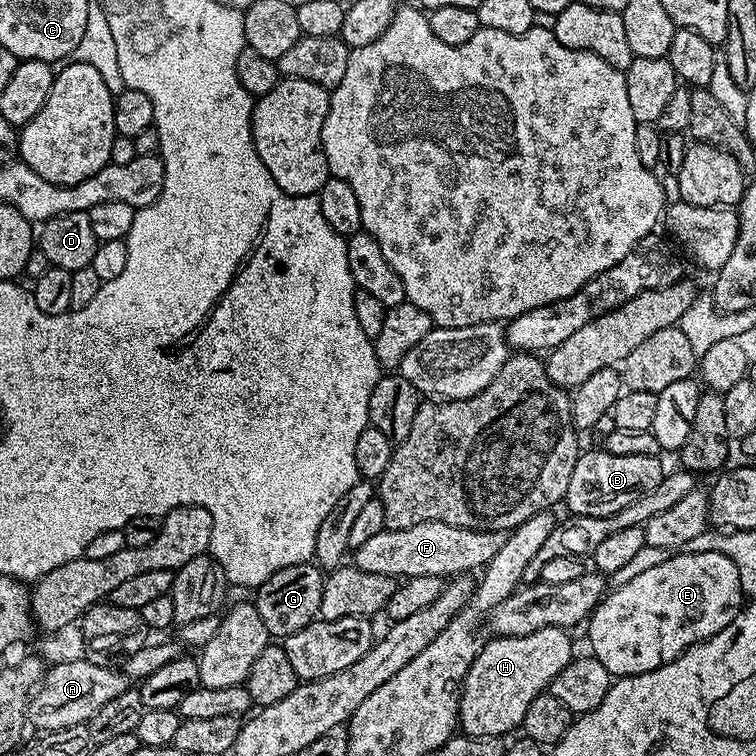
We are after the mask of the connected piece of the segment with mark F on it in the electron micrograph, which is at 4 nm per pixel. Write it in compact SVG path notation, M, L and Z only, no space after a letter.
M418 522L402 530L385 530L374 534L363 546L354 549L355 567L370 570L370 574L386 574L397 578L438 576L451 578L472 574L502 550L509 533L475 532L446 522Z

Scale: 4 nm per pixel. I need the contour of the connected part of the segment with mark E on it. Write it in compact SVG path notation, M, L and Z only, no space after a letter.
M679 553L674 554L671 558L658 566L651 567L650 570L643 571L638 575L638 578L633 578L626 585L618 585L613 587L611 591L601 600L589 620L589 634L586 639L587 646L590 649L591 655L598 658L598 662L602 662L602 666L606 666L606 670L610 670L610 674L614 678L622 676L637 676L638 674L646 674L650 670L658 670L658 666L666 666L666 662L670 662L674 658L678 658L687 648L694 646L703 640L709 640L714 634L718 634L718 630L722 630L726 626L730 626L730 622L734 622L734 618L739 614L742 605L745 603L746 597L739 585L738 569L734 566L734 562L722 553Z

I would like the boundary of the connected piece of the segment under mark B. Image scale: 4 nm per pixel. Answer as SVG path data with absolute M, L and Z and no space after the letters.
M603 450L581 451L574 466L574 474L570 474L570 486L564 495L569 508L567 511L573 516L618 514L622 506L630 506L630 502L642 498L646 490L654 490L654 486L662 482L666 468L660 462L655 456L623 456Z

